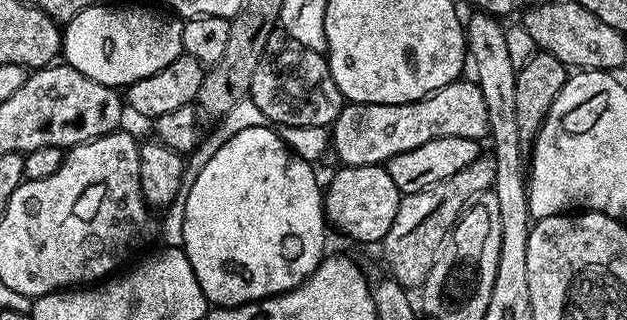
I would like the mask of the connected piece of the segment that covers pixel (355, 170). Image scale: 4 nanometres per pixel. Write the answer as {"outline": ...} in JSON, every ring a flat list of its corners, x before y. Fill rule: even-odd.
{"outline":[[342,166,330,181,329,187,323,191,325,218,333,223,345,235,358,239,361,243,380,244,387,229,391,229,391,221,395,221,395,213,399,213,399,201,402,191,391,181,388,170,384,166,346,167]]}

